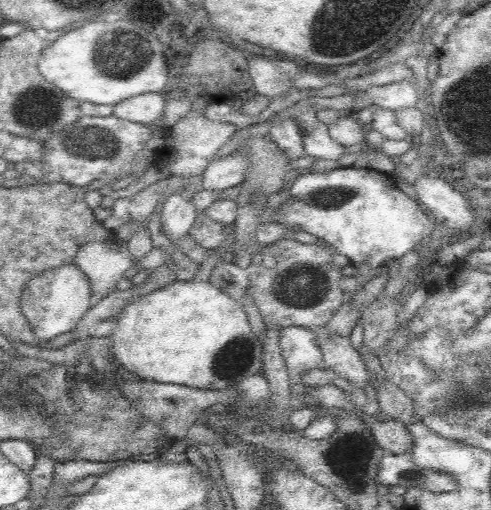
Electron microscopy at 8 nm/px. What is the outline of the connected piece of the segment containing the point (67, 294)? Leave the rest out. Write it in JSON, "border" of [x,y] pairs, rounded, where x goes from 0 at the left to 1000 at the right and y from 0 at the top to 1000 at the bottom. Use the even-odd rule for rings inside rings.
{"border":[[[151,516],[124,518],[108,529],[88,529],[67,537],[43,580],[39,580],[41,604],[51,624],[61,629],[63,643],[84,673],[92,673],[120,655],[147,651],[185,602],[187,578],[185,555],[179,541]]]}

